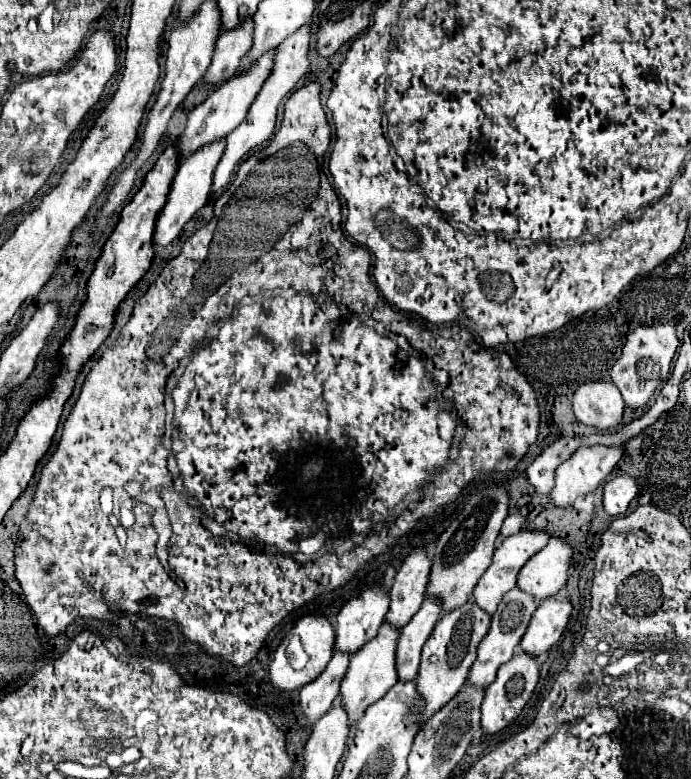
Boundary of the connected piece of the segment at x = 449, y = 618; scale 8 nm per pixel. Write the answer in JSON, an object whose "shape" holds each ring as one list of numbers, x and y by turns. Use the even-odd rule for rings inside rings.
{"shape":[[472,598,466,602,466,606,460,606,458,610,450,610,450,614,444,614,430,638,426,640,422,648,422,664,418,672,418,692,426,700,426,710,422,712,422,722,430,718,430,714,438,712,446,702,450,702,458,690,466,684,470,666,474,664,478,642,486,636,486,630,490,630,492,616,486,614]]}

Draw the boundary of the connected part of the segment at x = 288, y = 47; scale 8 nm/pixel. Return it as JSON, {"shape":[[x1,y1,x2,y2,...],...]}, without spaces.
{"shape":[[310,24,298,28,290,38,286,38,280,46,278,46,278,52,276,52,276,58,274,58,274,70,270,74,270,78,264,82,262,90,258,92,258,98,254,100,254,104,250,106,248,110,248,116,246,120,236,128,232,130,228,136,226,136,226,152,222,156,222,160,218,162,216,170,214,170,214,184,212,184,212,194,222,190,228,182,230,182,230,176,232,176,232,170,234,166,244,158,244,154,248,154,250,150,254,150,256,146,264,144,266,140,270,140,270,136,274,134,274,128,276,128,276,114,278,114,278,106,280,102,294,92,294,86,298,80,302,80,308,72,308,66,310,66,310,60,308,60,308,52,310,52]]}

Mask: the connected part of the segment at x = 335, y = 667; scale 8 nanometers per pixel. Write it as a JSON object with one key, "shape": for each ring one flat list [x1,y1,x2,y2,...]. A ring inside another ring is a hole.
{"shape":[[334,652,324,672,316,680,300,688,300,706,308,722,316,722,330,710,334,698,338,696,338,686,342,682,342,674,346,674,348,664,350,664,350,654]]}

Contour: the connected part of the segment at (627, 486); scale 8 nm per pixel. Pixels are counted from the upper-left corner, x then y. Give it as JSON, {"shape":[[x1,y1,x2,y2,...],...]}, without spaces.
{"shape":[[622,474,604,484,604,510,610,516,620,516,638,496,638,484,632,476]]}

